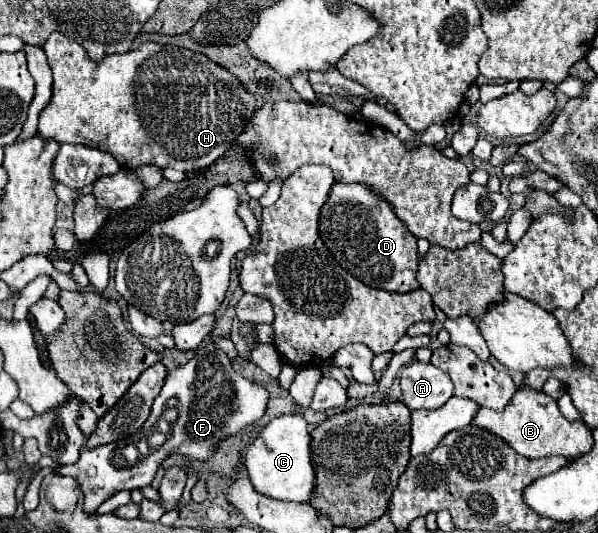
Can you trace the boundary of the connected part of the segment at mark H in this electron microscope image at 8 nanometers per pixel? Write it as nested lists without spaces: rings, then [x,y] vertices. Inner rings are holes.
[[[52,33],[46,41],[48,63],[54,73],[54,95],[40,111],[38,137],[54,139],[60,145],[86,145],[110,151],[124,169],[156,165],[178,171],[194,171],[212,165],[242,133],[244,123],[256,111],[254,97],[230,75],[200,53],[178,51],[158,43],[142,43],[136,51],[110,55],[100,63],[86,57],[86,51],[62,33]]]

